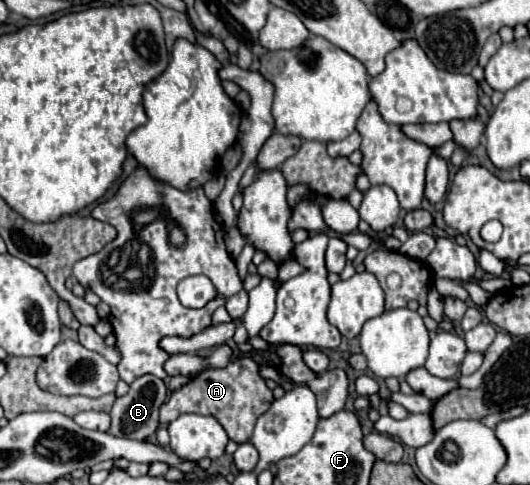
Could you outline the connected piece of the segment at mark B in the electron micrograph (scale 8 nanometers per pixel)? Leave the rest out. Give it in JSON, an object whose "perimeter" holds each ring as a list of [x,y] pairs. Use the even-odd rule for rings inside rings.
{"perimeter":[[[143,374],[139,378],[135,378],[129,384],[129,392],[121,398],[115,400],[113,410],[111,410],[111,428],[109,432],[113,436],[121,436],[121,438],[131,438],[131,440],[147,440],[155,434],[155,430],[159,428],[159,408],[165,404],[167,400],[167,386],[161,378],[155,378],[153,374]]]}

